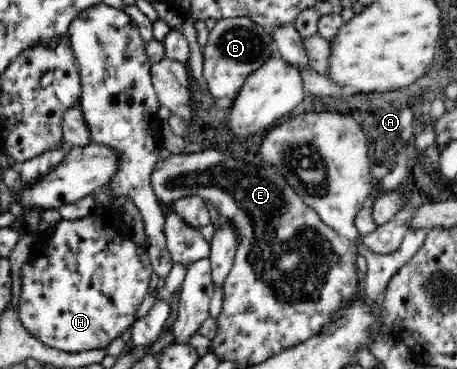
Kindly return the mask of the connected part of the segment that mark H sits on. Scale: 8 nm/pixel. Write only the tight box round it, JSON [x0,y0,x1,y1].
[16,215,153,353]

